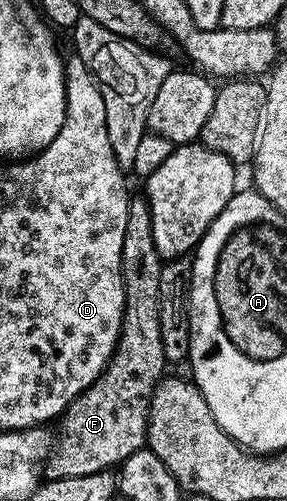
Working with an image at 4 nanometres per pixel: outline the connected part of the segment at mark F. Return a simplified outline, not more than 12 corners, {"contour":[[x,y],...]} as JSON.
{"contour":[[146,199],[127,205],[123,328],[61,416],[50,475],[114,469],[147,442],[167,359],[163,264]]}

